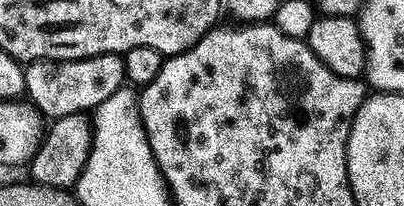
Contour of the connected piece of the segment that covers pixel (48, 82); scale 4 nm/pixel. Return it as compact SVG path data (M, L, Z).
M114 53L88 57L82 61L67 61L52 68L41 63L33 63L24 70L25 84L28 96L33 96L33 101L42 109L40 112L46 118L66 119L78 115L89 115L92 109L100 107L104 101L109 101L121 89L121 84L126 84L125 63L120 56Z

